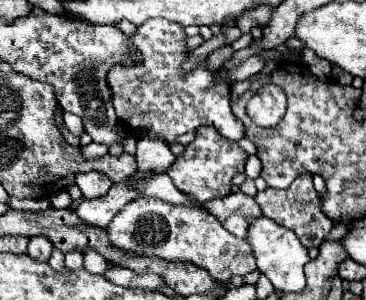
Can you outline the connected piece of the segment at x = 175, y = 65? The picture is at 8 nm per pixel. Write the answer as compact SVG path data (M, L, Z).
M149 19L137 27L135 35L129 37L129 47L139 51L141 59L133 65L113 65L107 73L111 103L121 125L135 131L137 137L159 139L167 145L177 143L181 135L203 125L215 127L231 141L245 137L241 123L233 117L229 107L231 85L225 81L215 81L217 73L207 69L207 59L189 73L181 71L181 65L191 55L183 25L163 19Z

